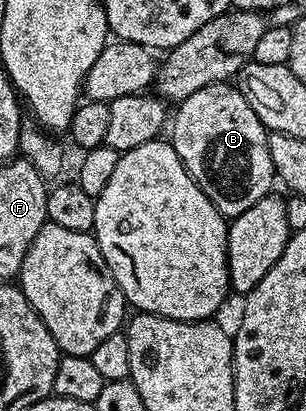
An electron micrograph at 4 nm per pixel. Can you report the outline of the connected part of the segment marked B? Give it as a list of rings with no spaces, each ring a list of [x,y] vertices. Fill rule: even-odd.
[[[230,82],[204,86],[204,90],[184,98],[177,108],[168,139],[180,154],[180,162],[223,216],[244,214],[248,206],[271,191],[270,183],[276,180],[268,154],[267,128],[256,118],[242,91]]]

